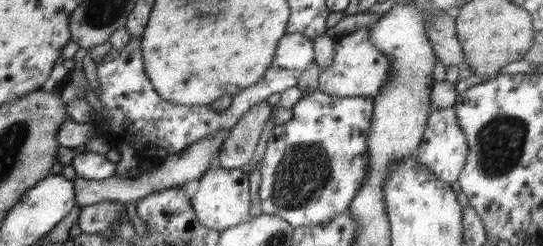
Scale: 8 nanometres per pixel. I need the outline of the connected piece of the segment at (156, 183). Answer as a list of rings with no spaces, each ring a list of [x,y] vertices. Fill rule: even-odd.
[[[223,128],[215,136],[207,136],[205,139],[199,140],[199,142],[193,143],[191,147],[185,148],[185,151],[167,156],[151,169],[142,170],[141,175],[135,179],[119,174],[115,174],[112,178],[105,180],[87,180],[86,178],[75,177],[73,184],[76,185],[77,206],[91,206],[105,201],[117,201],[127,205],[139,202],[145,196],[153,194],[153,192],[181,187],[185,182],[197,180],[197,178],[200,179],[207,169],[215,166],[214,160],[218,158],[220,148],[223,146],[223,141],[225,141],[227,135],[229,135],[229,130]]]

